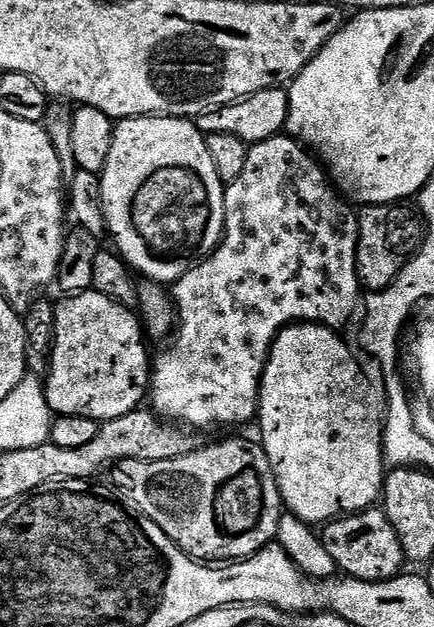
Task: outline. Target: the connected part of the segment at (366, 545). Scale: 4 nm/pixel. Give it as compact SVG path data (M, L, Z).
M378 507L331 522L321 530L320 536L337 568L355 581L392 581L403 576L402 568L408 565L400 535Z

